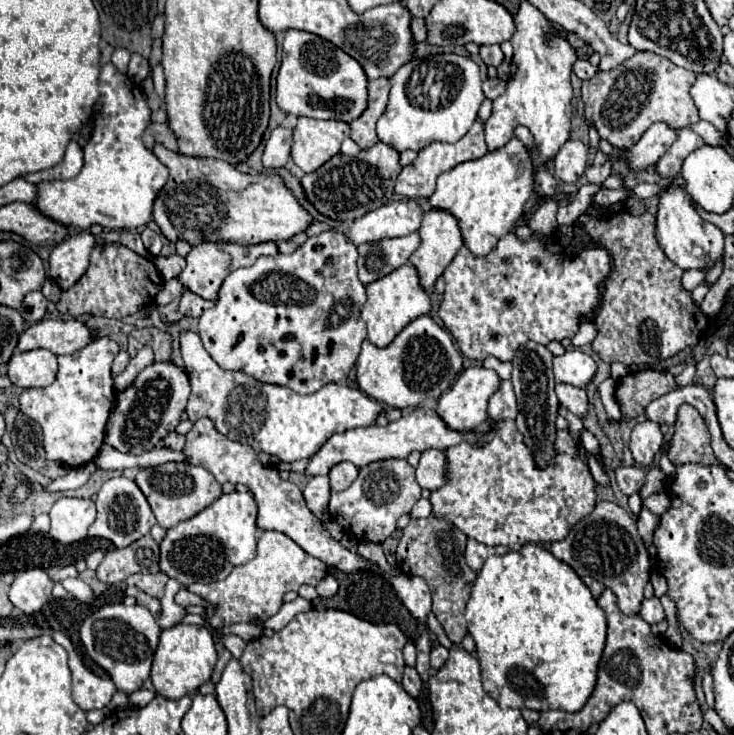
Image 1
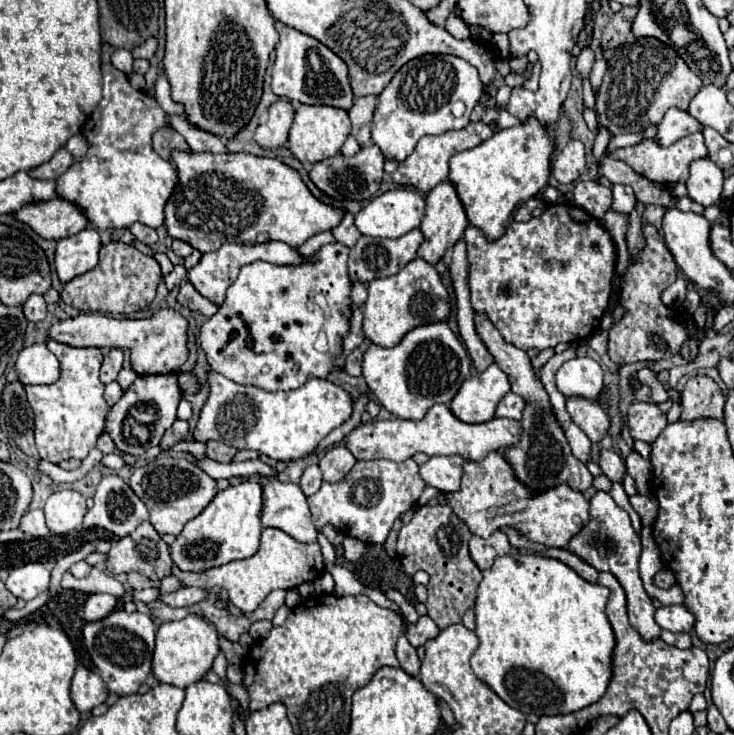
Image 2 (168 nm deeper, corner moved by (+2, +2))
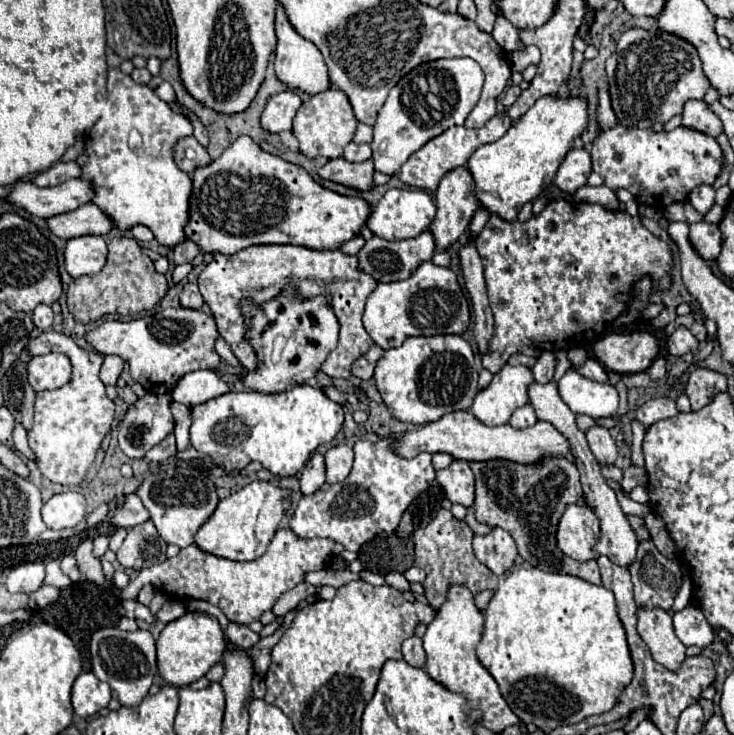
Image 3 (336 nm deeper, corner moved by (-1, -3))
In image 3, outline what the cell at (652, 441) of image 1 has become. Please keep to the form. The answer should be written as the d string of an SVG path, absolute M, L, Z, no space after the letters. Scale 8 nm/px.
M652 398L648 400L646 404L642 404L634 418L644 426L644 428L650 428L654 422L660 422L660 420L666 420L666 418L674 418L678 414L676 410L676 402L670 400L670 398Z

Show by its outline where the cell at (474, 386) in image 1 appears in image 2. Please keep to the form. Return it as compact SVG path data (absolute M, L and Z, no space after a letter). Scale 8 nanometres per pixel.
M495 363L483 373L477 373L463 381L459 393L451 401L451 411L465 423L485 423L495 417L499 401L511 391L507 373Z

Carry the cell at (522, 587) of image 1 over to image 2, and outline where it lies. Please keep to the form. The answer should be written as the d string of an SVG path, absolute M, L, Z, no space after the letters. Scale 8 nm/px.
M503 555L483 573L477 589L475 621L479 647L471 657L471 669L507 705L521 713L567 715L603 697L611 681L611 653L615 633L605 615L609 589L581 579L571 567L541 555Z

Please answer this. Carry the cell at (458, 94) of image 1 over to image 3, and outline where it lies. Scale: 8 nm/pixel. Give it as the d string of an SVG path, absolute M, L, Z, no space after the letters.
M444 58L420 64L408 72L388 94L378 112L372 140L372 160L378 172L398 174L402 164L428 140L452 126L462 126L476 106L484 84L484 72L472 58Z

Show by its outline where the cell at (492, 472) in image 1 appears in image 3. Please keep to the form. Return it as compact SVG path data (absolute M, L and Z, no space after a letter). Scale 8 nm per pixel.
M568 504L556 532L558 548L574 560L592 560L592 546L598 540L600 524L586 504Z

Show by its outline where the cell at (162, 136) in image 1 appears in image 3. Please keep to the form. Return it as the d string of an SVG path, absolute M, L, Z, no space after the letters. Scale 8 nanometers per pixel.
M194 136L180 138L174 144L174 160L176 166L186 174L192 174L198 166L206 166L212 162L206 148Z

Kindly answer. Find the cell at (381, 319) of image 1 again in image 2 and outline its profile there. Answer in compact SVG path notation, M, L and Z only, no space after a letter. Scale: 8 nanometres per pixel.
M413 259L397 275L385 279L373 279L367 283L369 297L365 301L363 331L369 341L381 347L395 347L411 329L437 321L447 321L451 313L451 297L445 289L437 269L423 261Z

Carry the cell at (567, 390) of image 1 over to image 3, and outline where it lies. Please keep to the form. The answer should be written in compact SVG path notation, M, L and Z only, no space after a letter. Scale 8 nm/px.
M596 424L592 428L586 430L586 440L588 440L588 446L592 450L592 454L596 456L596 460L600 464L614 464L618 452L616 452L616 444L610 436L610 430Z

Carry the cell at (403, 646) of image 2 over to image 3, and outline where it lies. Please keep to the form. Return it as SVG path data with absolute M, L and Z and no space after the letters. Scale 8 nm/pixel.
M412 636L408 640L402 642L402 656L404 660L414 666L414 668L422 668L424 662L426 662L426 654L424 654L424 648L422 648L422 640Z

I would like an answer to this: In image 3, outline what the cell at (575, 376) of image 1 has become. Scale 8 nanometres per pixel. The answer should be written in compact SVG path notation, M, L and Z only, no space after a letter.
M570 368L558 382L560 398L574 414L592 418L614 416L618 410L618 392L606 382L596 382Z

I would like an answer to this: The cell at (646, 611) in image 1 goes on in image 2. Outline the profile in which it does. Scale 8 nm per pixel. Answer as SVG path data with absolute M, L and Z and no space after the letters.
M669 605L669 607L659 607L655 613L655 621L659 623L661 629L679 633L679 631L693 631L695 627L695 617L693 613L687 611L685 605Z

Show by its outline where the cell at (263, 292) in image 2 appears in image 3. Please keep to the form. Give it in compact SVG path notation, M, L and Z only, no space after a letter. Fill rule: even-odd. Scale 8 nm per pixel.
M286 286L278 296L268 302L256 304L248 298L240 302L240 312L246 322L244 338L250 342L258 356L256 370L240 374L240 382L262 394L280 394L288 388L314 378L322 362L338 344L338 318L332 310L332 298L326 294L302 300L296 286ZM282 336L284 346L274 348L274 340Z

